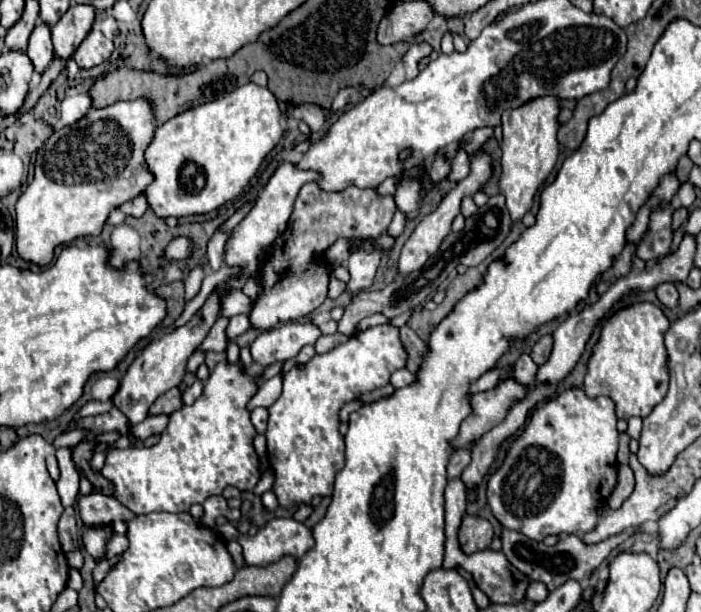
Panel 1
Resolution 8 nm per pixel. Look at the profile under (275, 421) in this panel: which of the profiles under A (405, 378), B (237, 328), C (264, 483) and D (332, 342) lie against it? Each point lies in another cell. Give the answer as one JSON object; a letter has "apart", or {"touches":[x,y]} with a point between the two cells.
{"A":{"touches":[393,371]},"B":"apart","C":{"touches":[274,476]},"D":{"touches":[334,348]}}

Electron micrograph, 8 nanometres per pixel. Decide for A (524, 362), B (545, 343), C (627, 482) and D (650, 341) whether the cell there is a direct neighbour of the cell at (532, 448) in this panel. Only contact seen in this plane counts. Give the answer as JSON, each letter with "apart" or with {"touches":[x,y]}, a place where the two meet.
{"A":"apart","B":"apart","C":{"touches":[614,484]},"D":{"touches":[608,397]}}

